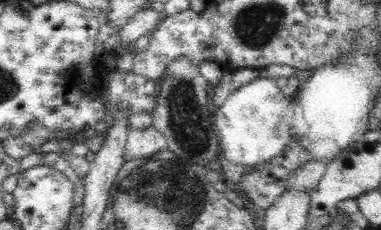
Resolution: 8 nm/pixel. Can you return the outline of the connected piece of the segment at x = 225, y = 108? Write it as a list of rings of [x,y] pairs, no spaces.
[[[258,77],[233,91],[216,108],[213,120],[224,158],[230,164],[249,170],[280,155],[292,141],[289,106],[290,99],[280,93],[274,79]]]

